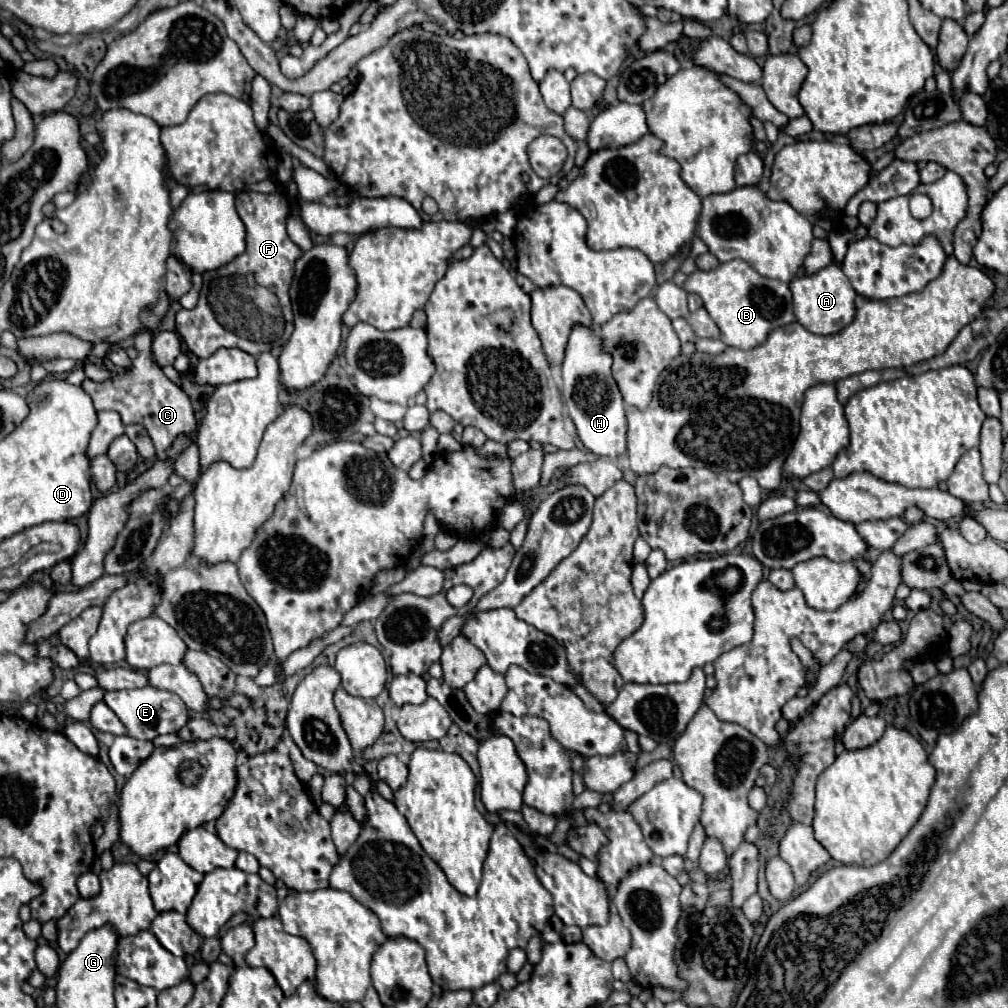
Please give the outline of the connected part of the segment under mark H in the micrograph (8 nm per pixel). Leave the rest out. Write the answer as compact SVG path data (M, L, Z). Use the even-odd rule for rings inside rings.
M575 326L569 344L565 350L565 362L561 366L561 374L565 380L563 396L565 404L569 406L569 414L577 426L579 440L587 450L595 456L609 456L617 458L627 452L625 434L627 434L627 420L621 392L611 376L611 354L601 350L601 338L595 330L587 326Z

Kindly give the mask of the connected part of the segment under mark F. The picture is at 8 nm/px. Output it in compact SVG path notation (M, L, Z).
M239 192L235 196L235 206L237 214L243 220L247 228L247 248L243 254L239 254L235 260L229 264L221 266L219 276L231 276L231 274L253 274L255 282L261 286L275 286L277 288L277 298L287 322L285 334L281 338L281 344L285 344L293 332L293 314L291 314L291 300L289 300L289 284L293 278L293 264L301 256L301 248L295 246L285 230L285 222L289 216L289 202L285 194L275 192L275 194L261 194L261 192Z

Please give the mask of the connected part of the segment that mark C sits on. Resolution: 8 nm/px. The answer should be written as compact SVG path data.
M165 290L159 292L159 298L155 304L143 308L139 320L141 320L141 330L133 336L135 338L135 350L137 350L137 358L133 360L131 370L123 370L115 380L107 380L107 382L91 382L91 380L83 380L83 388L85 392L93 398L95 410L117 410L121 414L123 424L141 424L149 430L149 436L157 448L157 458L159 460L167 460L167 450L171 448L173 440L177 436L189 436L191 442L189 446L183 450L181 458L173 460L173 472L179 474L183 480L187 480L189 484L197 484L197 478L201 476L201 464L199 464L199 448L197 448L197 420L195 420L195 412L191 406L189 396L177 386L173 384L163 370L157 366L157 362L153 360L151 354L151 342L153 342L153 330L161 324L165 312L169 310L171 300L167 298Z

